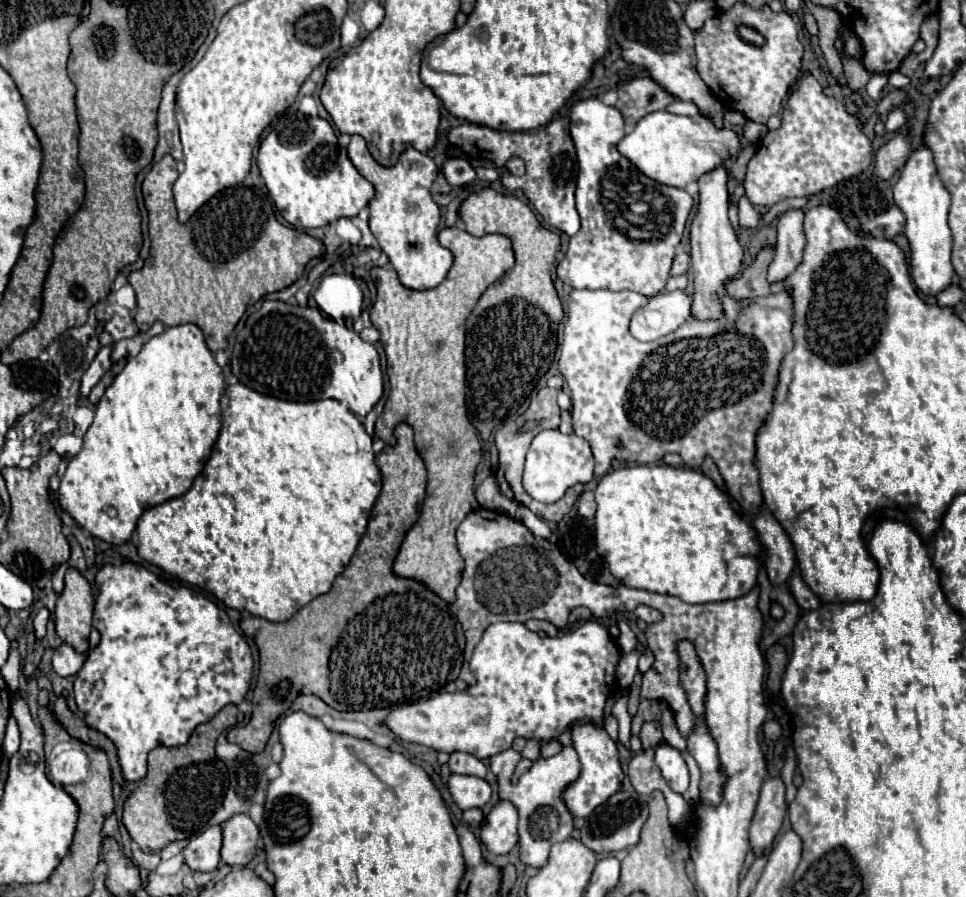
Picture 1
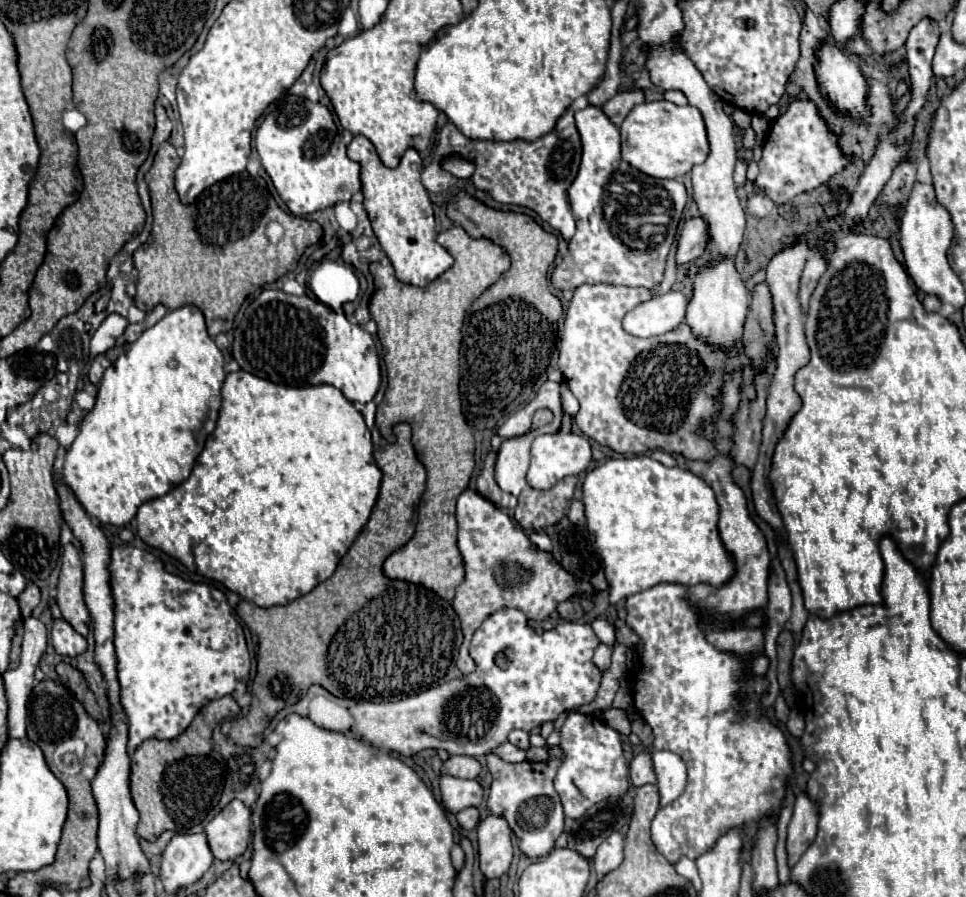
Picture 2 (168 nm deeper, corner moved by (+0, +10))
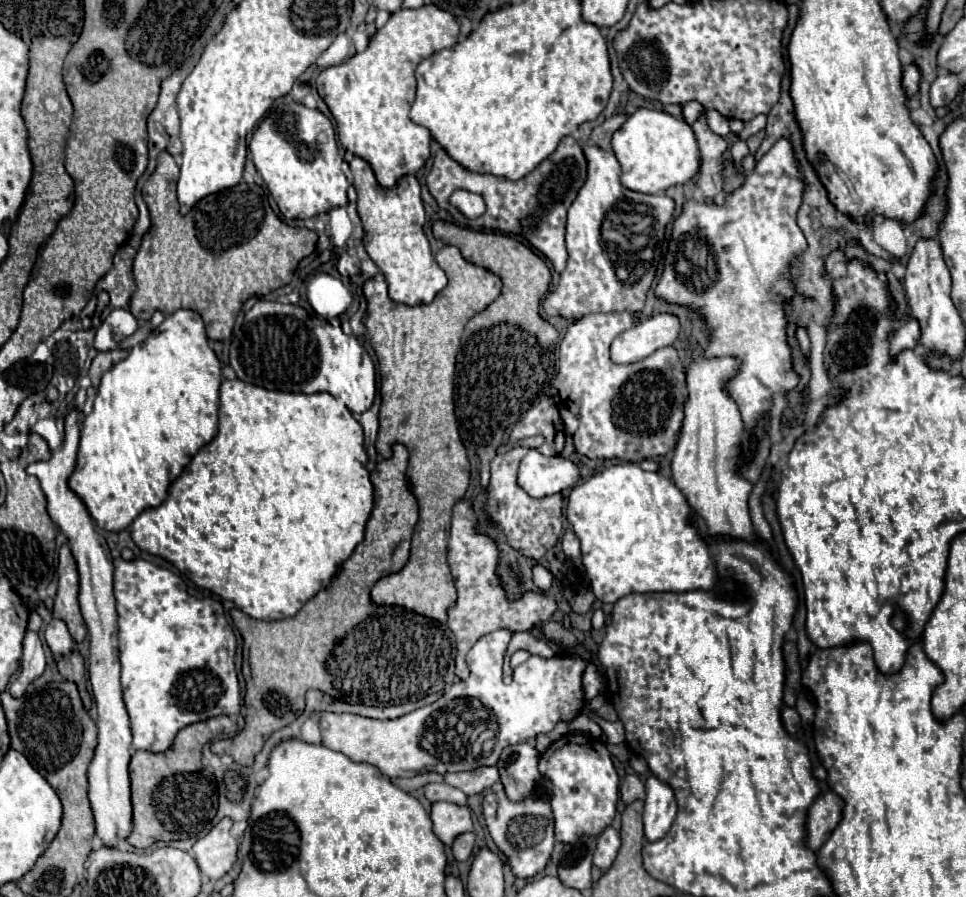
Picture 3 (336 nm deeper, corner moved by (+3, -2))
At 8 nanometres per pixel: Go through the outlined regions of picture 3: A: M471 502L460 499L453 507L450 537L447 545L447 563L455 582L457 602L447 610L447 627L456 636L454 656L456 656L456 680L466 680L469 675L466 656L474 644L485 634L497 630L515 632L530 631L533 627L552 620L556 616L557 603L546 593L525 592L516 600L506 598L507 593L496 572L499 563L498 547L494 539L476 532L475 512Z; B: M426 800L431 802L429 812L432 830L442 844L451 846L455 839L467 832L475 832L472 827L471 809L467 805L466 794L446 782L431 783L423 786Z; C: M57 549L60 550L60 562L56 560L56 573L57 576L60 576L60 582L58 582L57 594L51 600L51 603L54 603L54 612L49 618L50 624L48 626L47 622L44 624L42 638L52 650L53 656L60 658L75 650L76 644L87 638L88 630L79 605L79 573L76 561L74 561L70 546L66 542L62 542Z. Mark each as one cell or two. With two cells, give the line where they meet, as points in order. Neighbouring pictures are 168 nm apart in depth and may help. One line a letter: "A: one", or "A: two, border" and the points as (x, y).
A: one
B: two, border (431, 804), (435, 801), (449, 801), (458, 805), (467, 805)
C: two, border (51, 616), (58, 617), (65, 623), (71, 638), (76, 643)

